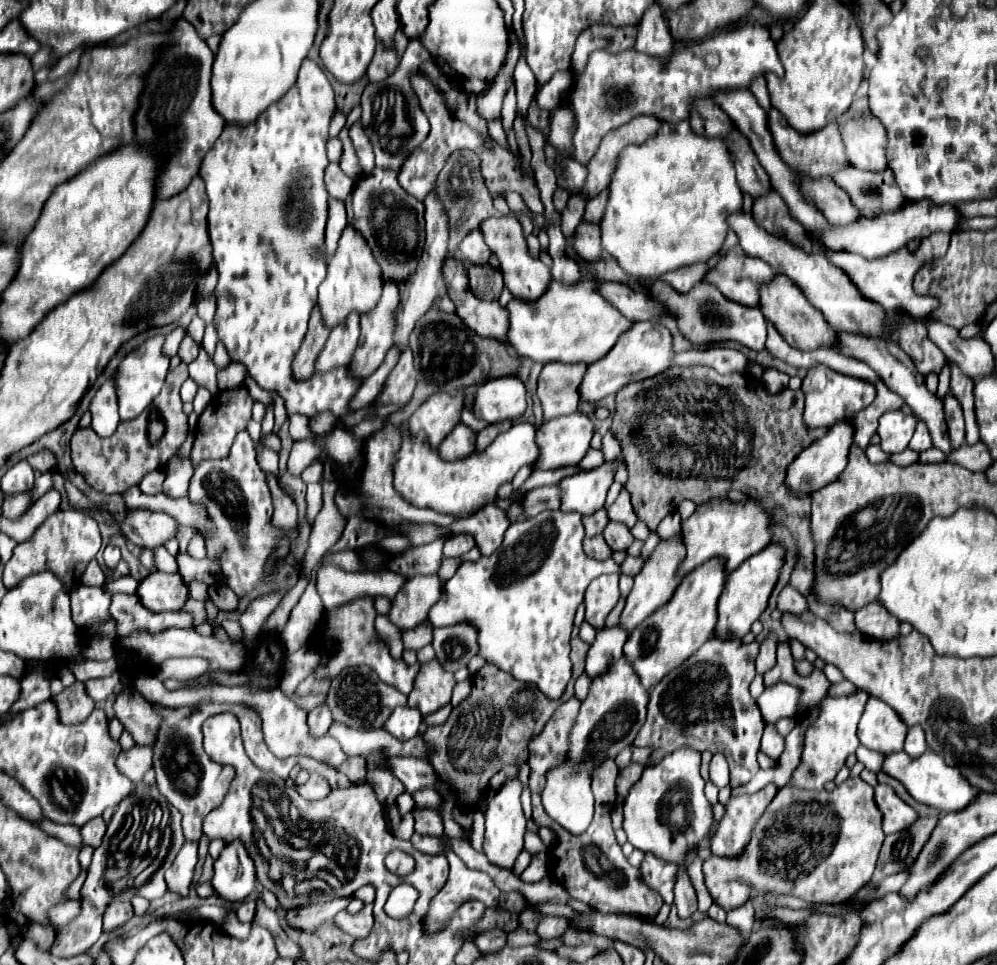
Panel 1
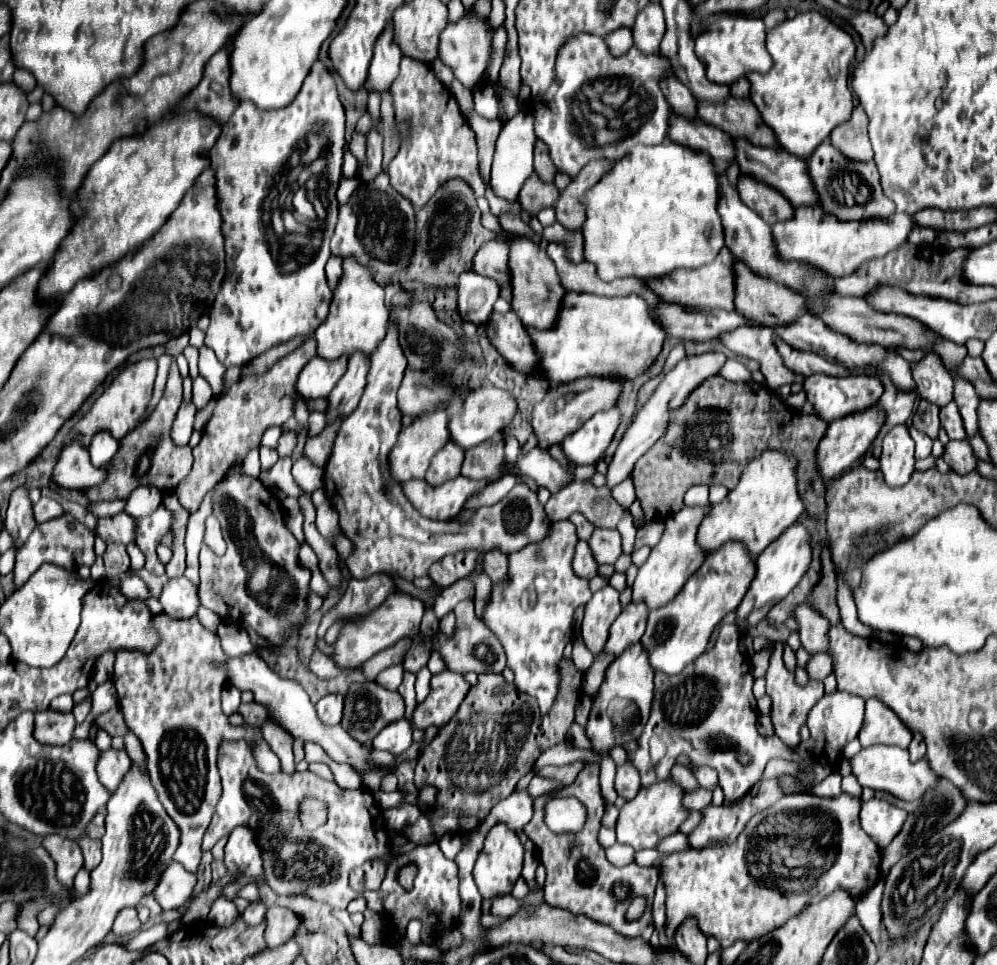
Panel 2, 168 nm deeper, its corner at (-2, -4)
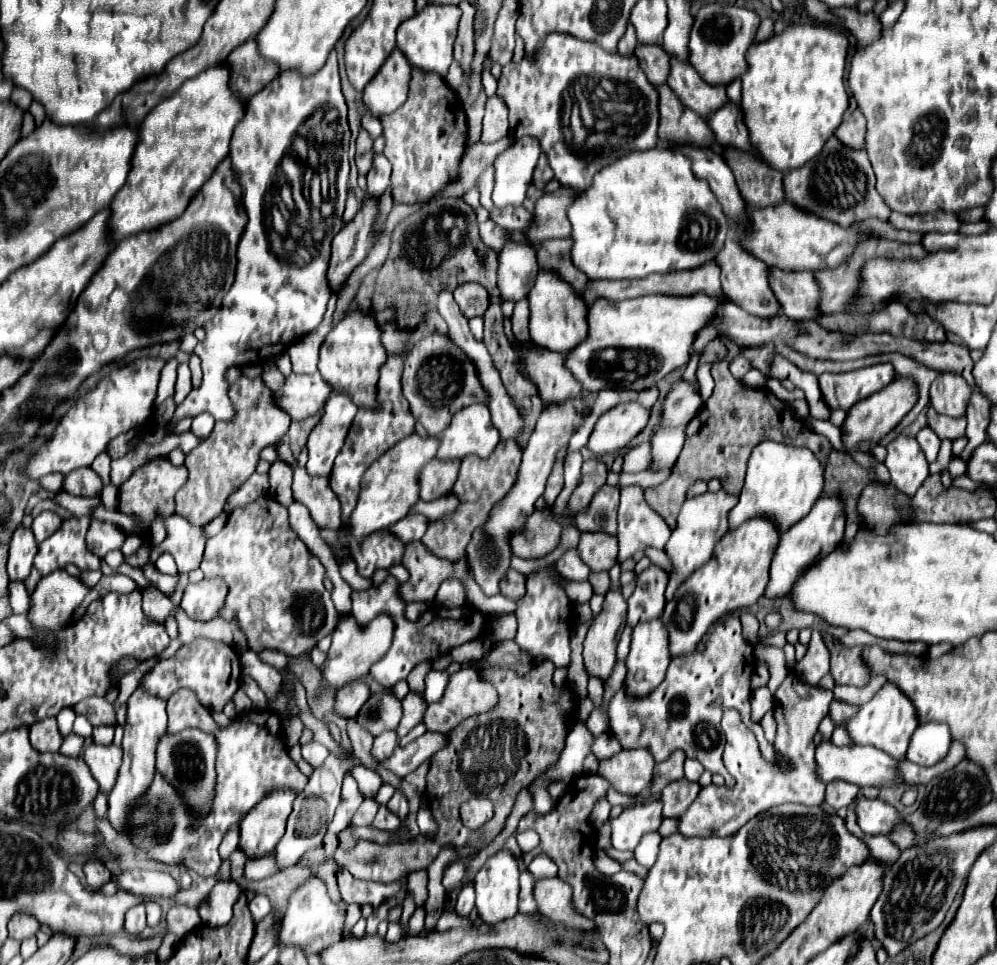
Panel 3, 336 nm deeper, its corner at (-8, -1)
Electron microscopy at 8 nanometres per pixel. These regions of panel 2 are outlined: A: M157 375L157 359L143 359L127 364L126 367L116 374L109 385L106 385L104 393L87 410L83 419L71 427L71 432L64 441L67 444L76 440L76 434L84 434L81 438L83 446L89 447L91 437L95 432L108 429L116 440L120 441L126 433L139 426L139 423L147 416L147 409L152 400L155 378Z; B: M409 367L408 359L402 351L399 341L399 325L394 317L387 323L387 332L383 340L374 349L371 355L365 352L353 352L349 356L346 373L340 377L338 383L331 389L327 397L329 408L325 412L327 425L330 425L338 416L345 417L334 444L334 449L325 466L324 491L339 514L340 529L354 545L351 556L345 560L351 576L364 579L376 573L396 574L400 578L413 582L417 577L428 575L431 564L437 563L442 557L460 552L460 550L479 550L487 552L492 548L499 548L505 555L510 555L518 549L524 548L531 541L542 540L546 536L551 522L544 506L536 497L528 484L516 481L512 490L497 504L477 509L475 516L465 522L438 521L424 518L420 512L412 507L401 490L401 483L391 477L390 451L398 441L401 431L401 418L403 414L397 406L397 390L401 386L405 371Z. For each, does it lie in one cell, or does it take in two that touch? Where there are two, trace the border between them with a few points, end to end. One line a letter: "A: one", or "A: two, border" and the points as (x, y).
A: one
B: two, border (371, 355), (369, 357), (370, 366), (361, 398), (354, 409), (345, 417)

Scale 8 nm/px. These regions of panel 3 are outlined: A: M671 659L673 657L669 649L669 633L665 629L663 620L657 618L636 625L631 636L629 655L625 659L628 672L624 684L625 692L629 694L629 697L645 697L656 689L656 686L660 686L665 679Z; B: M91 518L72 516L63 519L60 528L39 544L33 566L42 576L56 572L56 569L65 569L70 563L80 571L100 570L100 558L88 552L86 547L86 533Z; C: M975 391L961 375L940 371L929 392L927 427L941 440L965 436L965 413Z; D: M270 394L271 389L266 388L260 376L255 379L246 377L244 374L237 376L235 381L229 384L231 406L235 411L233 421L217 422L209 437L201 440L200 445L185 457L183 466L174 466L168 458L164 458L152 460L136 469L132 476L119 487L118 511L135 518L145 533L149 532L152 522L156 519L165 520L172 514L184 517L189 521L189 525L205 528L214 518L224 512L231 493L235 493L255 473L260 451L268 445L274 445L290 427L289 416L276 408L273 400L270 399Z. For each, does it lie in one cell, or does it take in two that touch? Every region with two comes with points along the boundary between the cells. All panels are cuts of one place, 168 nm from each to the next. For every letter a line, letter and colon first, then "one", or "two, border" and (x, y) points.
A: one
B: one
C: two, border (930, 406), (940, 414), (964, 417)
D: two, border (183, 466), (187, 478), (175, 492), (173, 513)

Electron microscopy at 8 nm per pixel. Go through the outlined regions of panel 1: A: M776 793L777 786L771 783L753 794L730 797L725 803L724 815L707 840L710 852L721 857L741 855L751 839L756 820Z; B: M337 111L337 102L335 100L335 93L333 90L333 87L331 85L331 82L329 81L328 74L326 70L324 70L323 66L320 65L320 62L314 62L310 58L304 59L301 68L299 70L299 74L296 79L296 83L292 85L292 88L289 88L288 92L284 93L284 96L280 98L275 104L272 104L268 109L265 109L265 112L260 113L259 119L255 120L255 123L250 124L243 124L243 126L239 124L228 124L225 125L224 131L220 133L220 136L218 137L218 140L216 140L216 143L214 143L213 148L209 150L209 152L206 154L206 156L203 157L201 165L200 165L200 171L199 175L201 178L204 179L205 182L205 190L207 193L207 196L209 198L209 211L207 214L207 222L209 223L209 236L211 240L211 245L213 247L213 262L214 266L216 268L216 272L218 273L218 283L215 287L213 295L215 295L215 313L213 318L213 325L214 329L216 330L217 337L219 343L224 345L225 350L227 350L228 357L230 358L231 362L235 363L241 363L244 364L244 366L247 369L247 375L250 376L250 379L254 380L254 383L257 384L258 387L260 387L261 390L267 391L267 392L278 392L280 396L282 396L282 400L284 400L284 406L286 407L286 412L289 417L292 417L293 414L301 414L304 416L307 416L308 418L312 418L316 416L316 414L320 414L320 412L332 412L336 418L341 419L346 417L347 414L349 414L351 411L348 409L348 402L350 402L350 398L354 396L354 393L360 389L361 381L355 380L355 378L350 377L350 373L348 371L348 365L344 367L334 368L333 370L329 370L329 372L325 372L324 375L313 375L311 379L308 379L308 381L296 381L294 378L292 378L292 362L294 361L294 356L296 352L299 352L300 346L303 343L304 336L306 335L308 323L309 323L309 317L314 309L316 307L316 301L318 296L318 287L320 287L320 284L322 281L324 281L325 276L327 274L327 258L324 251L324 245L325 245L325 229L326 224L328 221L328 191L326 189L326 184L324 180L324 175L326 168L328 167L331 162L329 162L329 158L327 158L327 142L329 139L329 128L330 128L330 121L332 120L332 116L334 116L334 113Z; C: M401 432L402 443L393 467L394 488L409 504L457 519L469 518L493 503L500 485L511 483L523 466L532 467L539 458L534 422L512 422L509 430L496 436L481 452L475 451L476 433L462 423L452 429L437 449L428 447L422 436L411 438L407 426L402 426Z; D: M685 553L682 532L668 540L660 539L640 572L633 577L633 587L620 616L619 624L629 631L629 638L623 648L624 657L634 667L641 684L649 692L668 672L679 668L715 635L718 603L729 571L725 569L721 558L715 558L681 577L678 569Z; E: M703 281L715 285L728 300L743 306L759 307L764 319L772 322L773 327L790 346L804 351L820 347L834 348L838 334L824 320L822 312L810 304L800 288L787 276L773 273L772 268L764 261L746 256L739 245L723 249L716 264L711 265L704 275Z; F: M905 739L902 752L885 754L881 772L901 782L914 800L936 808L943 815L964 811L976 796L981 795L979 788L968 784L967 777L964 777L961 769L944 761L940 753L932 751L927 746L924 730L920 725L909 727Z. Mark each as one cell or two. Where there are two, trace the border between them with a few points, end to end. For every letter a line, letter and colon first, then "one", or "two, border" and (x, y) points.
A: one
B: one
C: two, border (437, 449), (438, 454), (448, 461), (462, 458), (474, 451)
D: two, border (683, 577), (669, 600), (629, 631)
E: two, border (773, 273), (758, 289), (759, 306)
F: two, border (929, 747), (915, 757), (911, 757), (903, 751)

